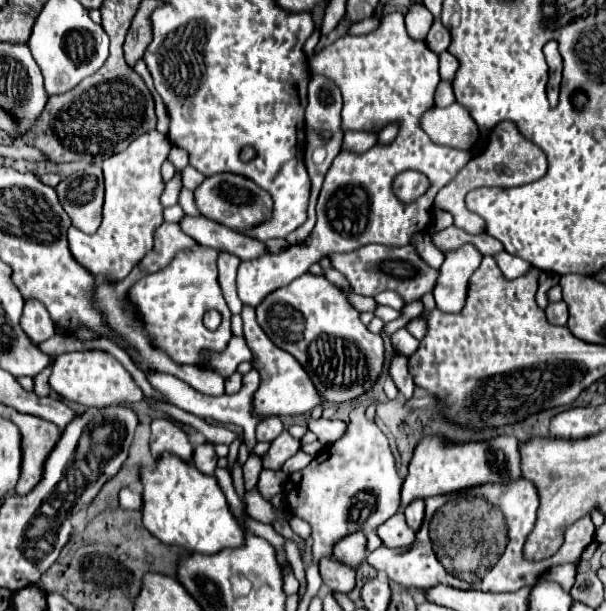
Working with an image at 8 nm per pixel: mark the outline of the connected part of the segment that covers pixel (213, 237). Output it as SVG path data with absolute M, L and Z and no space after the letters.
M183 216L179 220L179 226L197 244L227 250L231 254L237 254L241 260L251 260L267 254L263 242L255 242L253 238L237 234L235 230L229 230L217 222L209 222L203 216Z

